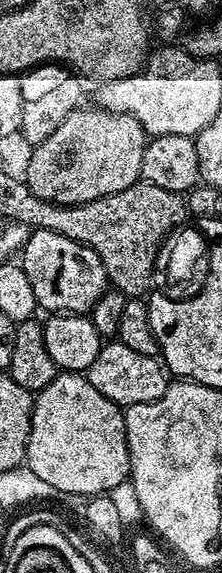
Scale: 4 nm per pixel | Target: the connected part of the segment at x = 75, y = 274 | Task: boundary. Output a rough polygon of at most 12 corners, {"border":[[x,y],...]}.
{"border":[[33,231],[19,262],[45,313],[88,313],[109,283],[99,253]]}

